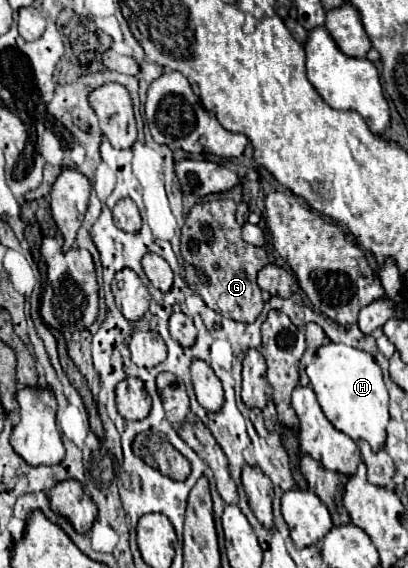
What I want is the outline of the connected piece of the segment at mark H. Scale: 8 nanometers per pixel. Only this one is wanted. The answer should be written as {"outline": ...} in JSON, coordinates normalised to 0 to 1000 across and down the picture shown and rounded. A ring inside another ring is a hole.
{"outline":[[[806,604],[782,611],[767,636],[752,643],[752,660],[792,731],[826,759],[841,759],[865,776],[900,776],[924,798],[944,783],[944,752],[953,745],[953,695],[939,660],[914,629],[895,618],[850,611],[841,604]]]}

